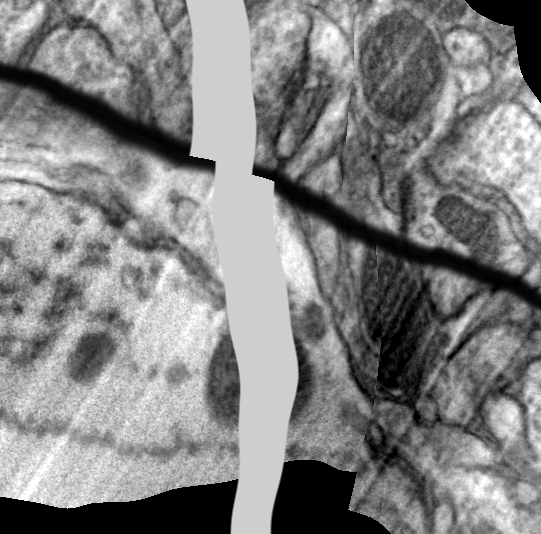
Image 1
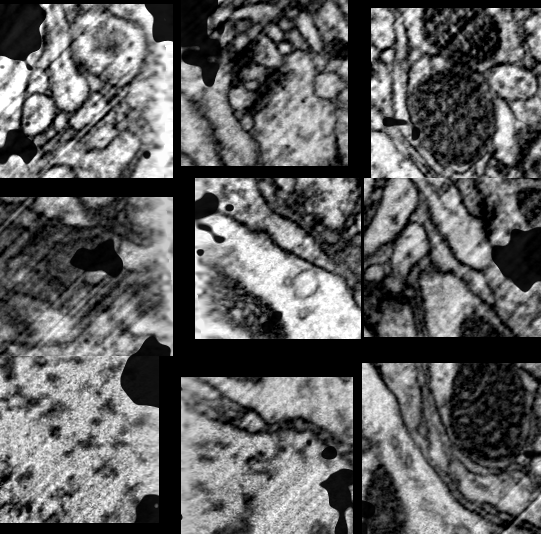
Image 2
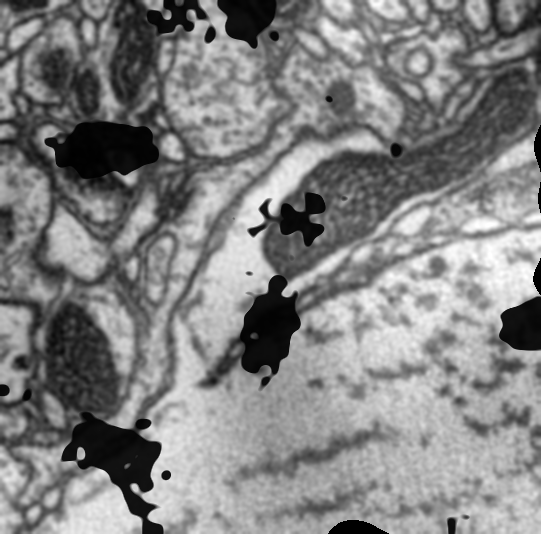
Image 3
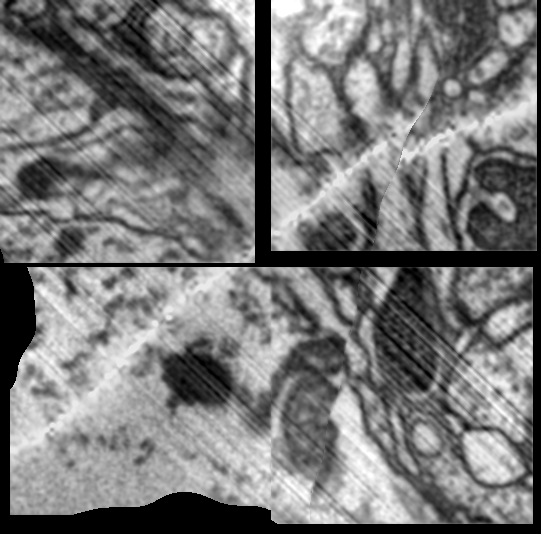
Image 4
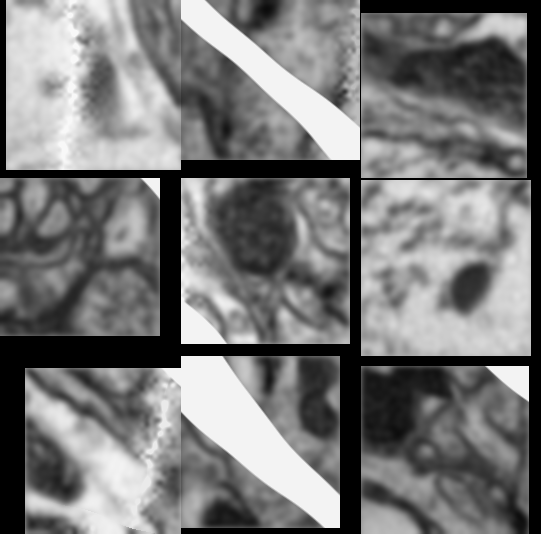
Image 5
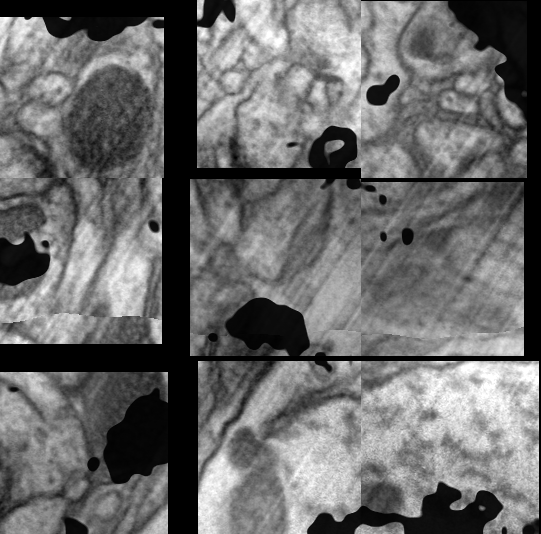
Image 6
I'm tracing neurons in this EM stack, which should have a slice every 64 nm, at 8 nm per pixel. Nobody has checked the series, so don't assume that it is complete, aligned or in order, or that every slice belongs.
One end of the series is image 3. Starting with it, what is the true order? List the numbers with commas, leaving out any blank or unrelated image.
3, 5, 2, 1, 6, 4

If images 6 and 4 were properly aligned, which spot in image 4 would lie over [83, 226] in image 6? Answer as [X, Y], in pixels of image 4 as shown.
[436, 173]

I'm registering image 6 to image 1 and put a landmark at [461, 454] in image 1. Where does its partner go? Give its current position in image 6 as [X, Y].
[29, 528]

